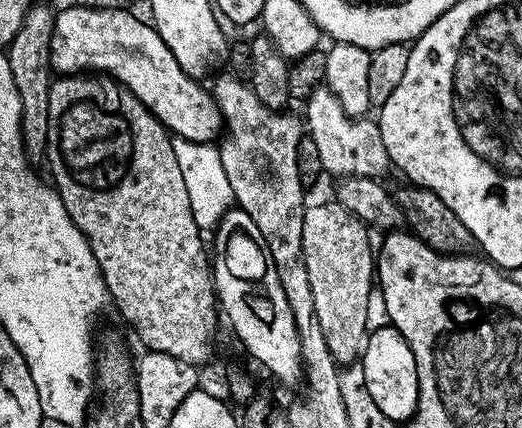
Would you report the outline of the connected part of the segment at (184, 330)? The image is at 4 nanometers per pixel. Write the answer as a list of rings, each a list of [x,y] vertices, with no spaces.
[[[61,75],[50,84],[49,106],[47,107],[47,139],[45,140],[44,160],[49,161],[51,184],[63,199],[63,207],[67,207],[67,215],[83,231],[95,259],[99,263],[99,271],[107,283],[107,291],[111,298],[112,308],[121,312],[121,317],[133,328],[133,333],[145,344],[144,348],[151,353],[171,355],[171,359],[179,359],[188,365],[204,367],[213,353],[213,324],[219,321],[218,299],[213,288],[213,270],[211,257],[207,252],[207,241],[203,238],[203,230],[195,223],[195,215],[191,211],[191,195],[187,195],[187,183],[183,183],[183,171],[179,171],[179,159],[173,150],[175,141],[168,129],[142,101],[135,99],[127,87],[123,87],[111,77],[104,75]]]

